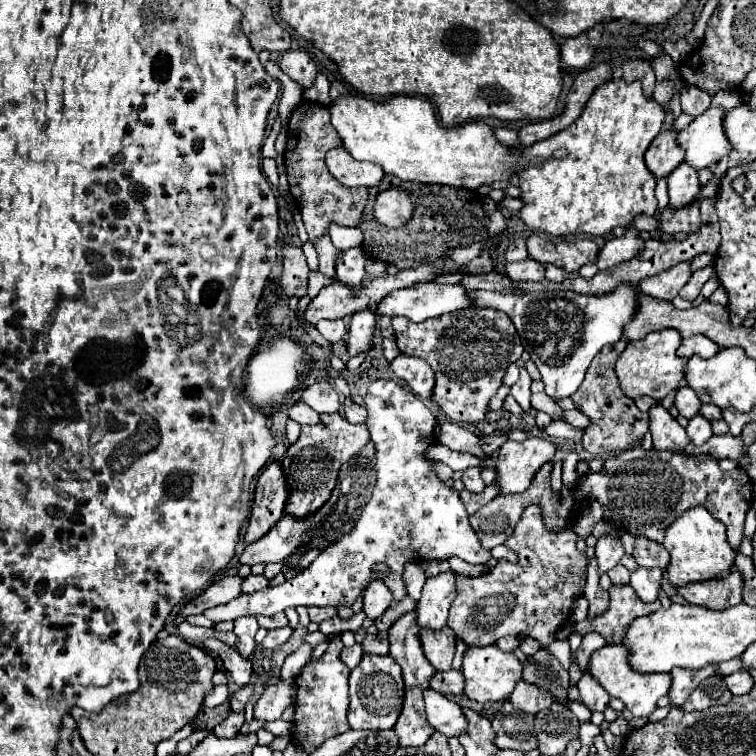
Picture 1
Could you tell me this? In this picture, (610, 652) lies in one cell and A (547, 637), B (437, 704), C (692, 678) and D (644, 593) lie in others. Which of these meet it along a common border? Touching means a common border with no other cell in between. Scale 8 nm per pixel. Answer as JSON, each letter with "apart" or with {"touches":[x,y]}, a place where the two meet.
{"A":"apart","B":"apart","C":{"touches":[671,683]},"D":"apart"}

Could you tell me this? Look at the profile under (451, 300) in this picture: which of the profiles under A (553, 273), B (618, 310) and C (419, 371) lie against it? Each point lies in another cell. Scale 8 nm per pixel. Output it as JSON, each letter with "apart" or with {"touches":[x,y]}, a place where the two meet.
{"A":"apart","B":{"touches":[473,297]},"C":"apart"}

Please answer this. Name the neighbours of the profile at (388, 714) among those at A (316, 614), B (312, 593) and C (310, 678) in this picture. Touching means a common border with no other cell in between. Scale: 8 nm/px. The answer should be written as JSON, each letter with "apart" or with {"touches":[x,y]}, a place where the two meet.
{"A":"apart","B":"apart","C":{"touches":[349,700]}}

